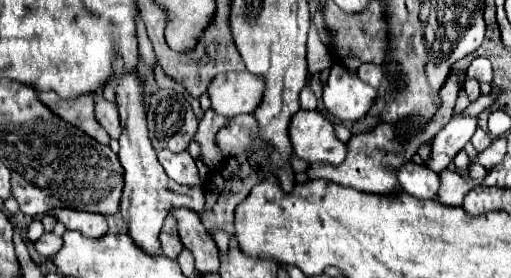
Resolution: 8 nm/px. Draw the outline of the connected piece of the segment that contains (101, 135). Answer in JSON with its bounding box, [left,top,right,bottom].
[38,91,110,145]

